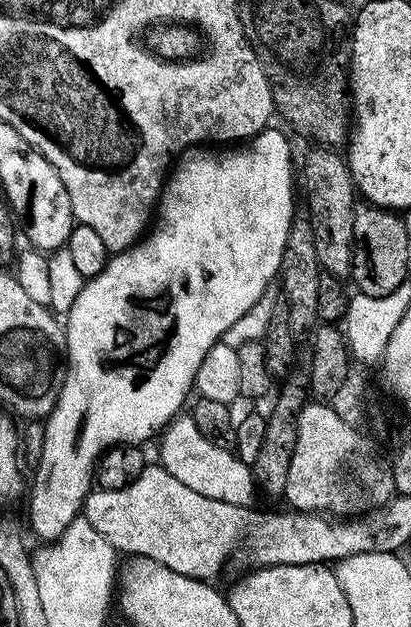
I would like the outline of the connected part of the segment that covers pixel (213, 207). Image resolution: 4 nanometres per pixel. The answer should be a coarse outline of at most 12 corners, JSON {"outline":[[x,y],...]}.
{"outline":[[290,142],[194,148],[64,318],[30,522],[183,413],[279,277]]}

